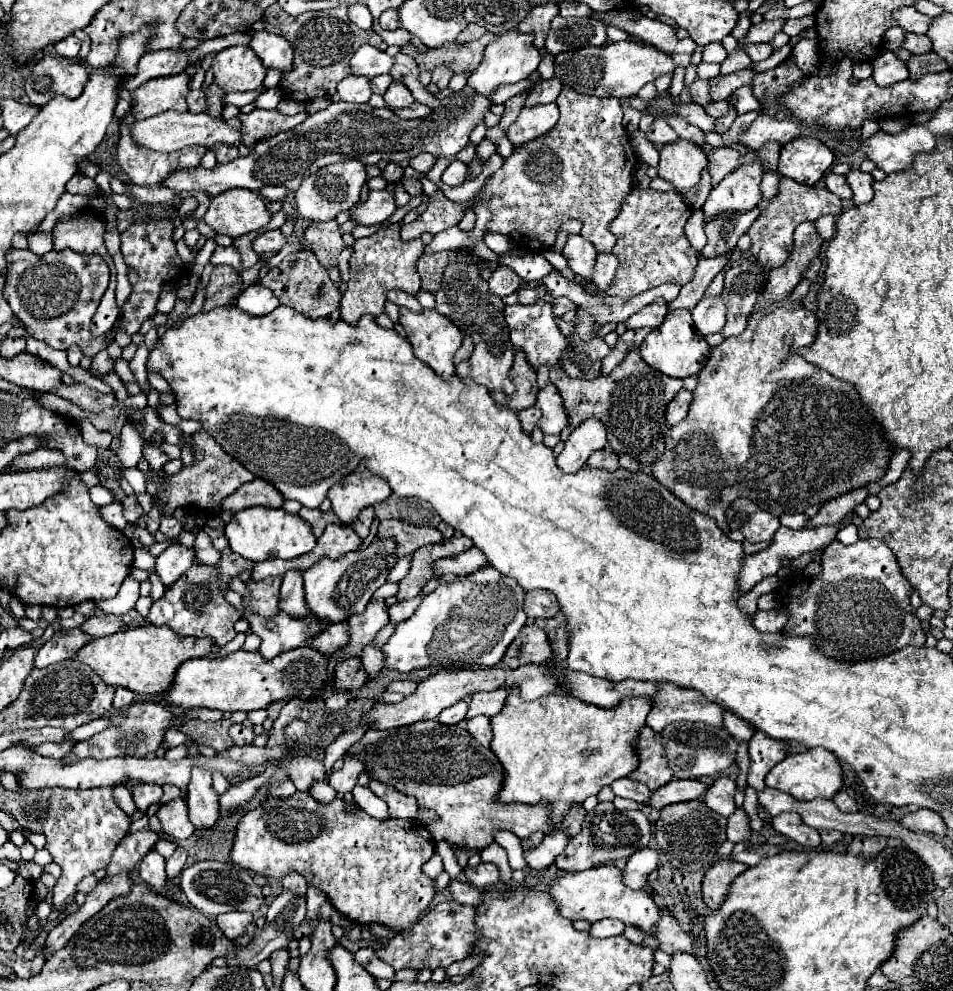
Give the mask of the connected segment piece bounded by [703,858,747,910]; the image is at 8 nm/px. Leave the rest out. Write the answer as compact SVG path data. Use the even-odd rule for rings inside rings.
M719 860L715 862L703 878L703 900L711 910L717 910L723 902L725 896L729 894L729 886L733 880L747 870L745 864L735 862L735 860Z

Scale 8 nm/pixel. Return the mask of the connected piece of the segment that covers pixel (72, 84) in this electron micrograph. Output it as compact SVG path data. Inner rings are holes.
M41 58L29 78L25 80L25 92L31 98L31 104L45 106L55 96L77 98L83 92L89 74L81 62L69 58Z

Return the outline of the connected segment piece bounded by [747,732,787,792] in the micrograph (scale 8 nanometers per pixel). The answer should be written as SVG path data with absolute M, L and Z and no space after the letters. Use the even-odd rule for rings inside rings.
M755 732L753 740L749 742L751 766L749 766L749 774L747 774L747 784L753 786L757 792L761 792L765 788L763 780L765 780L767 772L785 758L785 744L787 742L773 740L773 738L765 736L763 732Z

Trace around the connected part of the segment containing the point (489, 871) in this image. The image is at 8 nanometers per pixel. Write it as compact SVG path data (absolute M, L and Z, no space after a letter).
M481 862L477 868L465 870L465 880L477 888L489 888L499 882L499 870L495 864Z

